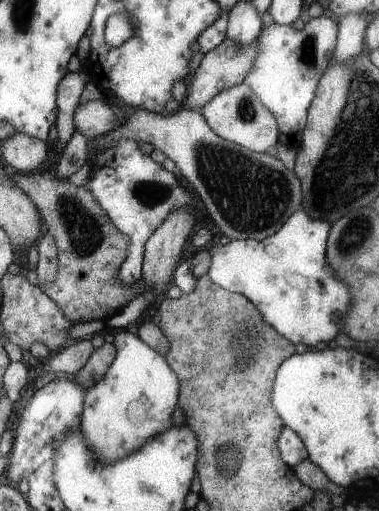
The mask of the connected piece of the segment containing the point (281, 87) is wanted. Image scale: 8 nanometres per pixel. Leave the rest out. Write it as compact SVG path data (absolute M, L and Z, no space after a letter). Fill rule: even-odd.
M324 16L306 18L300 31L289 24L271 24L259 31L256 41L259 43L257 57L242 84L247 85L276 118L280 130L278 143L298 149L308 119L309 105L333 57L337 43L337 23Z

